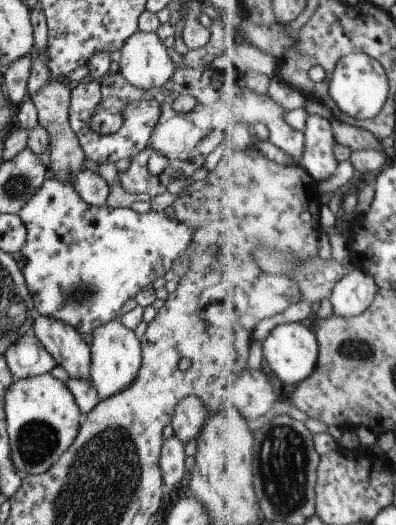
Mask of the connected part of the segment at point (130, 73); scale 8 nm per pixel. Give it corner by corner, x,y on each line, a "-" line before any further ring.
155,32
131,34
118,53
120,73
129,84
141,89
163,86
176,70
167,47

